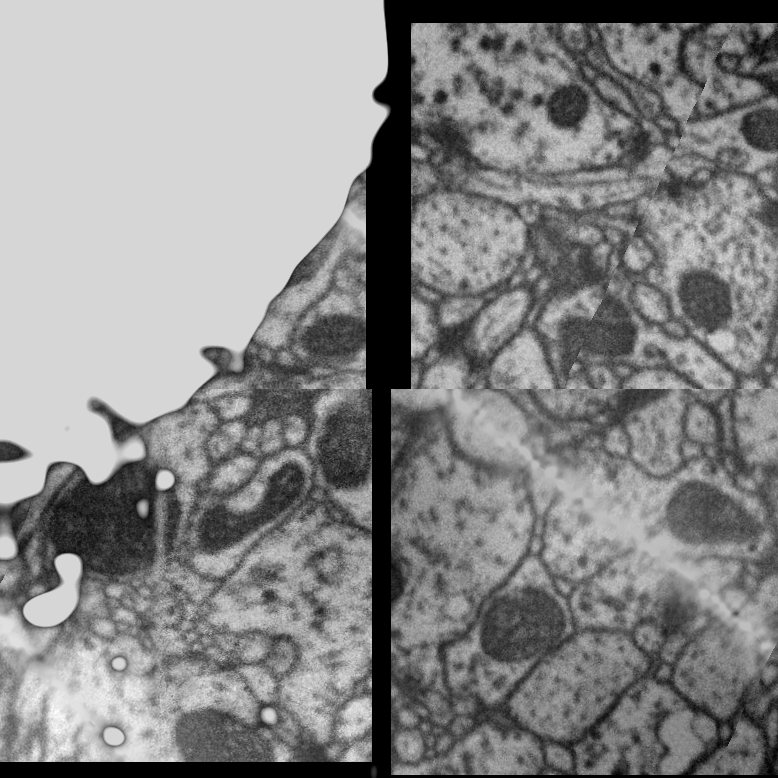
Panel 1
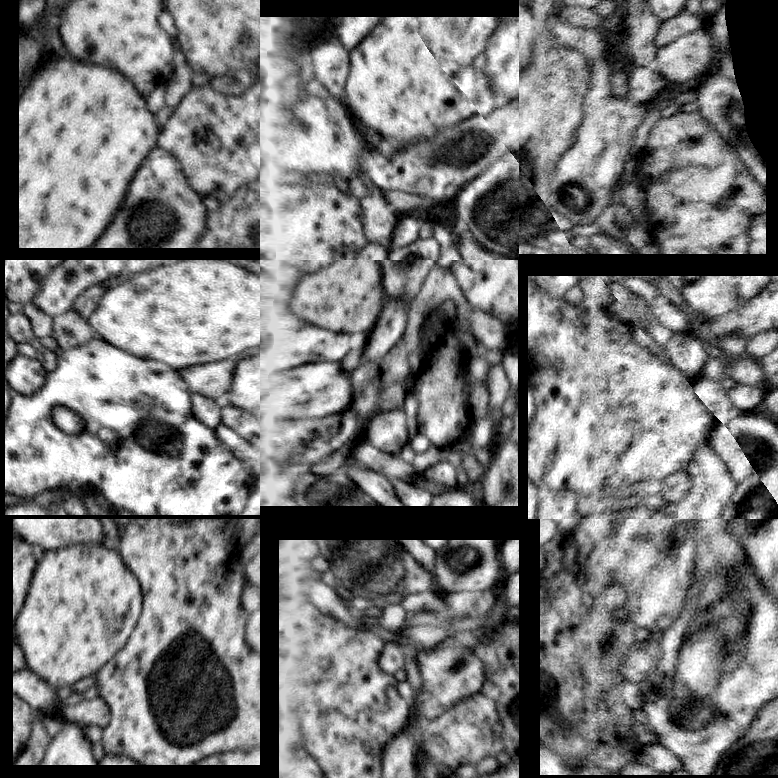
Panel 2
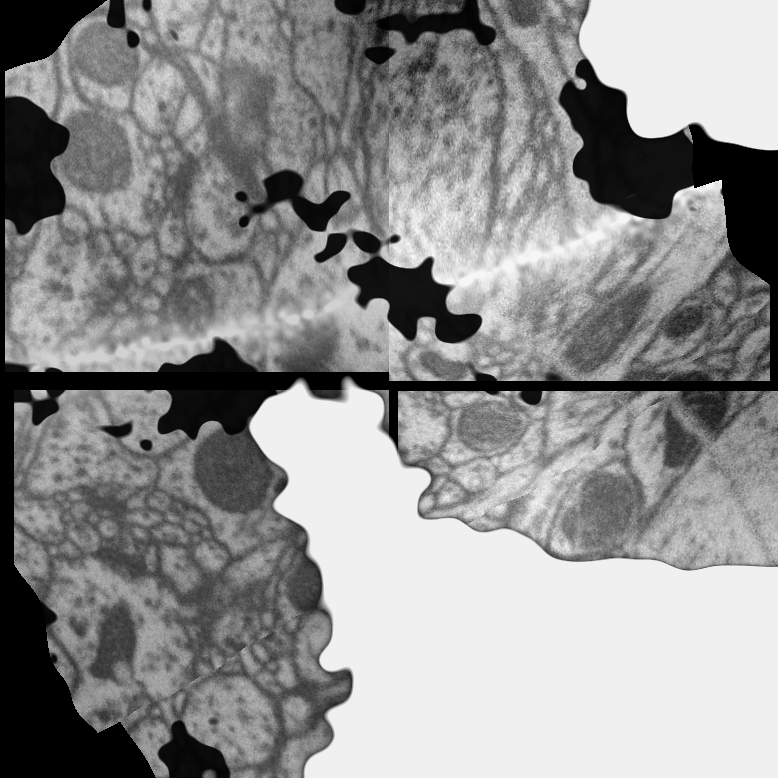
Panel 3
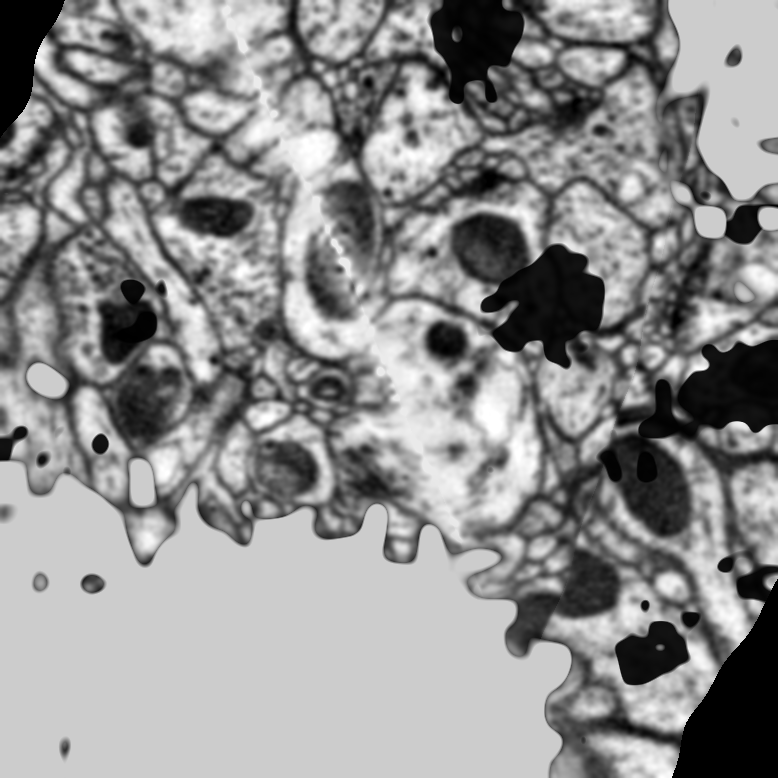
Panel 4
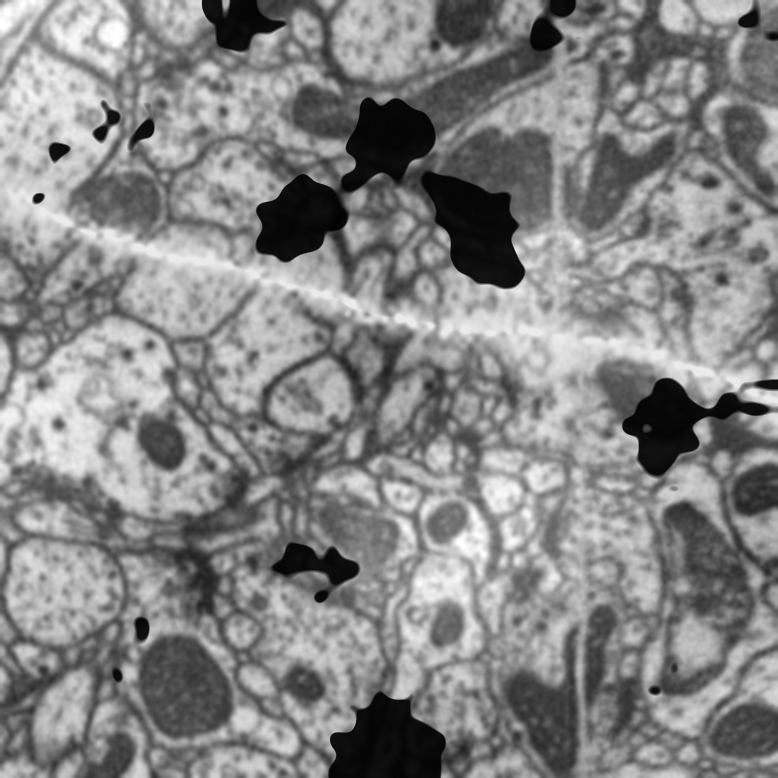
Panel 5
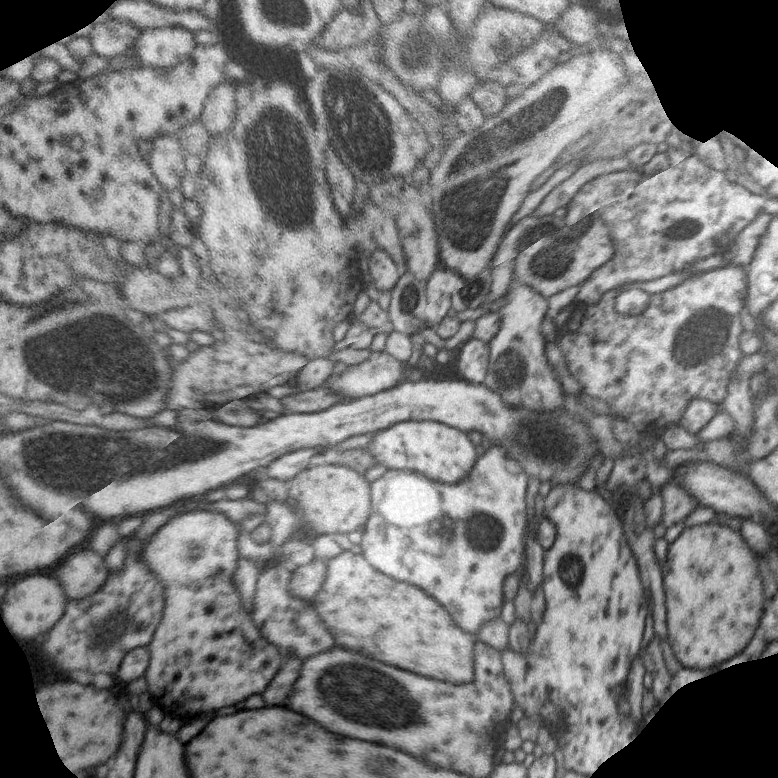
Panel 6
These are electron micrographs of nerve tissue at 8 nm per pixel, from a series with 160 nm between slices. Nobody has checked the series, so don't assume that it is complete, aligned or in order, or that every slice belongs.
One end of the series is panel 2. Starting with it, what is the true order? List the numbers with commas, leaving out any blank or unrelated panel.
2, 5, 1, 6, 4, 3

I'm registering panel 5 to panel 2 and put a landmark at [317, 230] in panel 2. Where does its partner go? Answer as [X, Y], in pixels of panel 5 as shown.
[276, 187]

